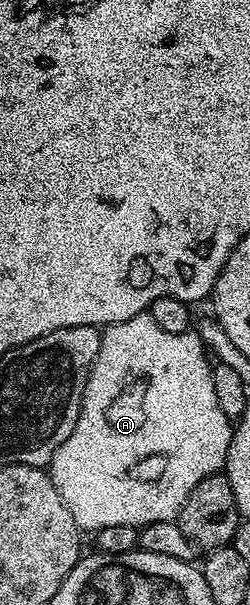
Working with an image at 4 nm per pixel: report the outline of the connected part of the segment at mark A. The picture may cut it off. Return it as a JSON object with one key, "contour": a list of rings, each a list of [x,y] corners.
{"contour":[[[150,314],[134,316],[125,322],[108,324],[102,329],[99,337],[99,353],[91,364],[91,373],[83,391],[83,401],[79,407],[79,417],[73,426],[73,434],[69,434],[69,438],[65,438],[61,446],[57,446],[49,465],[53,486],[57,486],[57,494],[61,494],[61,502],[69,506],[69,514],[73,514],[73,522],[77,522],[81,530],[87,528],[98,530],[126,524],[142,526],[158,520],[175,520],[179,511],[185,506],[191,491],[207,476],[218,473],[226,465],[233,424],[217,404],[217,393],[213,390],[211,377],[212,367],[209,353],[203,347],[203,339],[200,338],[198,331],[188,330],[181,334],[169,334],[169,330],[161,330],[161,326],[153,322]]]}

